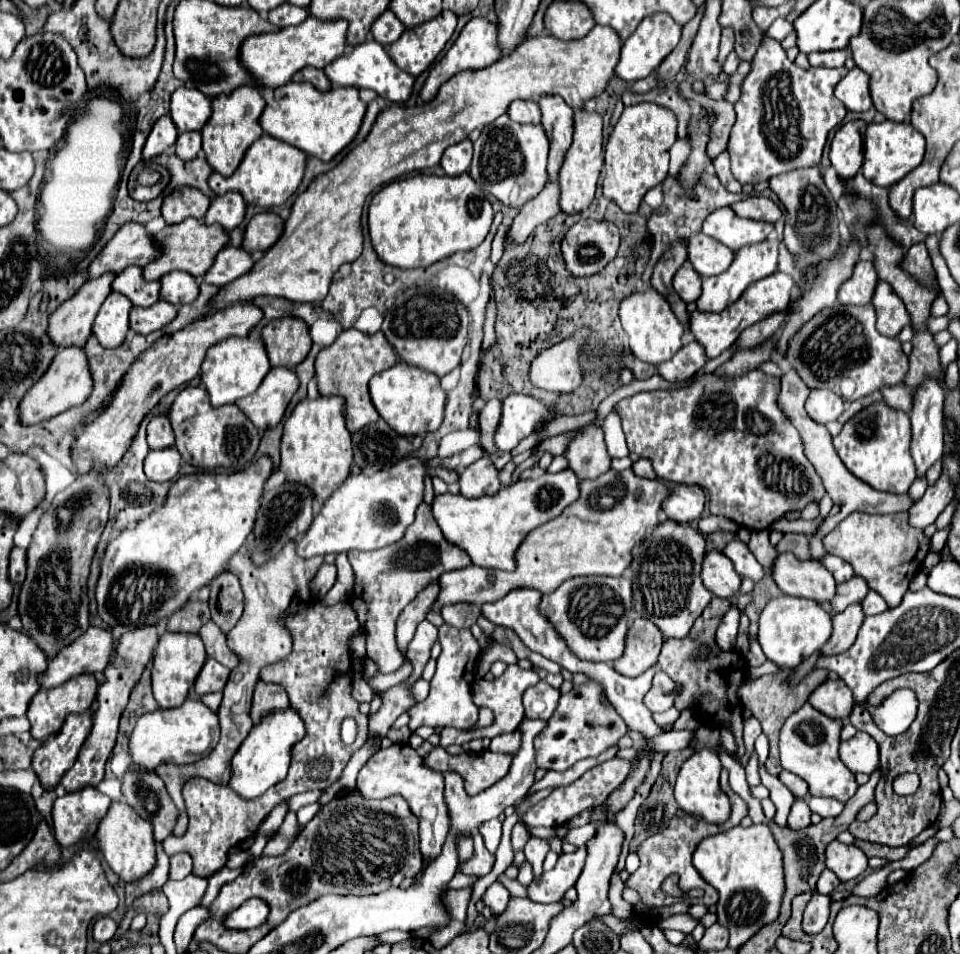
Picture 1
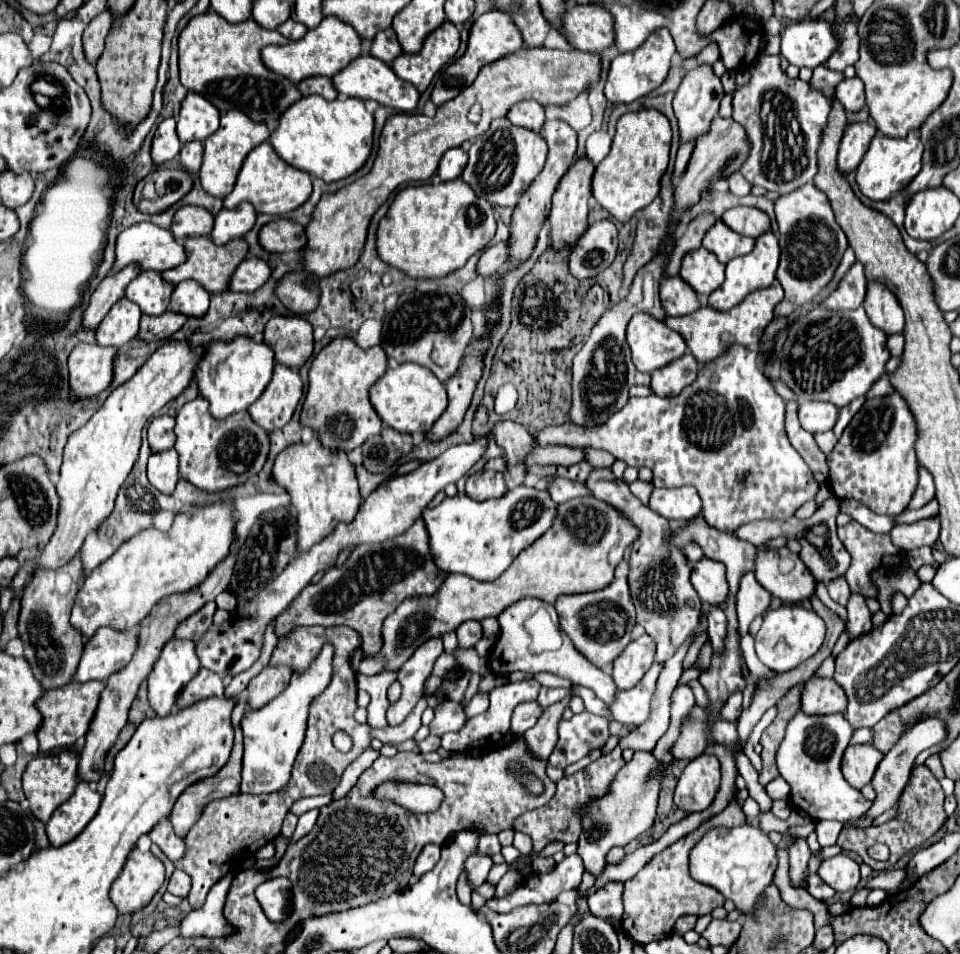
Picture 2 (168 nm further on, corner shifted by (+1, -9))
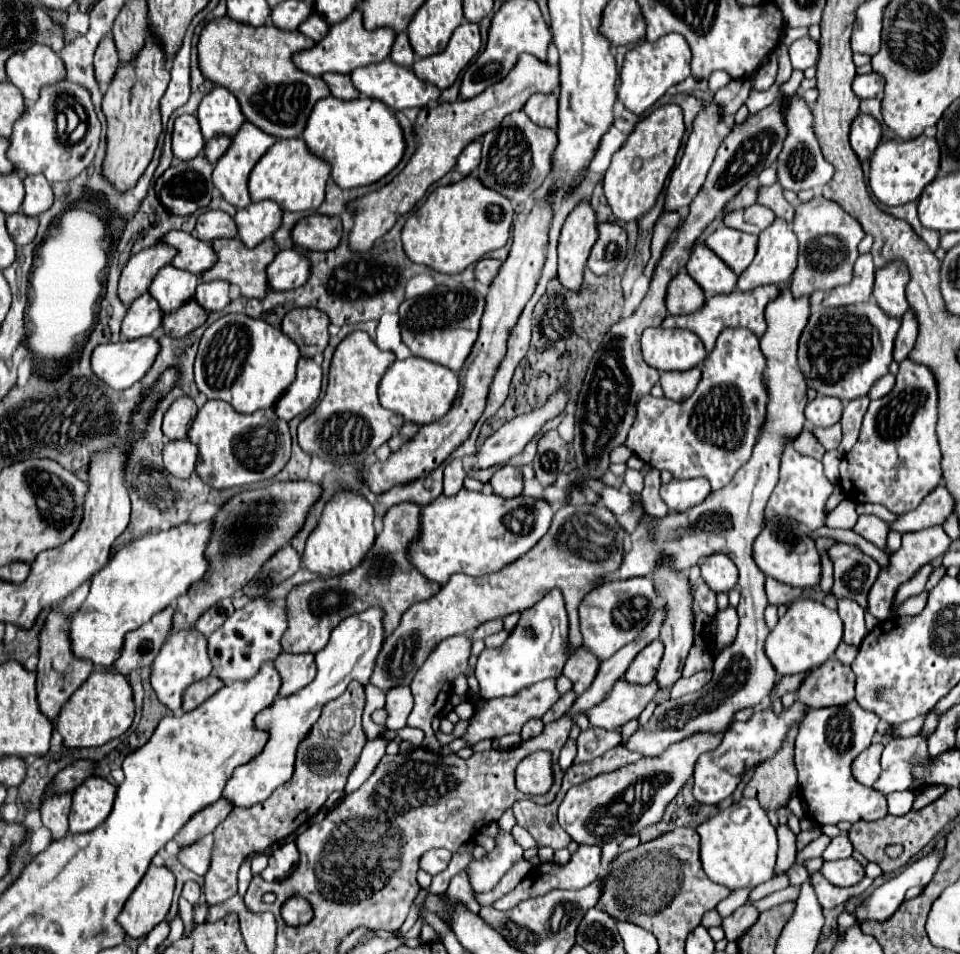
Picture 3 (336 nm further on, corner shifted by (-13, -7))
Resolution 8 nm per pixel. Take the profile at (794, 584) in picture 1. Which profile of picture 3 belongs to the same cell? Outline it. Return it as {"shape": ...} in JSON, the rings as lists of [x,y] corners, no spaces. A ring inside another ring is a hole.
{"shape":[[[773,517],[773,521],[763,523],[763,529],[753,543],[753,559],[767,577],[791,587],[813,587],[821,579],[821,561],[811,531],[789,517]]]}

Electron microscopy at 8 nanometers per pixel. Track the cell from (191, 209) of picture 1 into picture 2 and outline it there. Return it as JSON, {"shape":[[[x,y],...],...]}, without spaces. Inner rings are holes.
{"shape":[[[183,205],[175,211],[171,221],[171,235],[181,241],[189,235],[209,235],[213,229],[213,215],[205,207]]]}

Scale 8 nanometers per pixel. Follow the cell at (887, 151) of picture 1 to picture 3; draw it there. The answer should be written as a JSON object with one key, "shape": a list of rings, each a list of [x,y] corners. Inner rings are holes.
{"shape":[[[921,135],[911,141],[899,141],[891,139],[885,143],[879,143],[871,157],[871,173],[869,173],[869,185],[873,195],[883,205],[905,205],[909,201],[917,201],[923,187],[931,183],[939,173],[939,147],[935,137]]]}

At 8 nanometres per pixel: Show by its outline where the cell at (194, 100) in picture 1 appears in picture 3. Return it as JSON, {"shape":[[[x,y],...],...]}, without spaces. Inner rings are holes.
{"shape":[[[215,87],[209,95],[203,97],[197,117],[205,139],[219,135],[233,137],[245,123],[245,115],[241,113],[237,97],[225,87]]]}

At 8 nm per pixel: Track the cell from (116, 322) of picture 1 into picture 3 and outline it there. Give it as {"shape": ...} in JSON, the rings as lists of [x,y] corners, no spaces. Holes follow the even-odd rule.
{"shape":[[[149,293],[139,295],[131,303],[123,319],[123,327],[121,327],[123,339],[137,339],[151,335],[161,325],[161,319],[163,319],[163,311],[159,309],[159,303]]]}

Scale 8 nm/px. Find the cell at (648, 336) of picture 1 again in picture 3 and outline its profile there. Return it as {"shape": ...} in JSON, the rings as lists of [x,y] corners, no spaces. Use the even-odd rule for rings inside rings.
{"shape":[[[647,329],[641,345],[645,363],[657,371],[687,371],[707,357],[703,341],[687,329]]]}

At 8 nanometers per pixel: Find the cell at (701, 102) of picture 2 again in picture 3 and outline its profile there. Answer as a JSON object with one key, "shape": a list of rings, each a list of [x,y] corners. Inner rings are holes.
{"shape":[[[713,107],[713,109],[703,109],[699,113],[699,117],[695,119],[695,125],[693,125],[693,133],[689,135],[689,141],[687,141],[687,147],[685,147],[685,153],[683,153],[683,159],[681,163],[677,165],[677,169],[673,171],[671,175],[671,181],[669,181],[669,187],[667,187],[667,193],[665,193],[665,209],[667,213],[671,211],[679,211],[683,207],[687,207],[693,197],[699,193],[705,177],[707,177],[707,171],[715,159],[715,153],[721,145],[721,141],[717,139],[715,135],[715,127],[719,125],[719,109]]]}

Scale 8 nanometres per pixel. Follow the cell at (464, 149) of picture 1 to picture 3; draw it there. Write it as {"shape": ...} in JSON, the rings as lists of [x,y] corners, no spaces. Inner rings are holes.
{"shape":[[[471,141],[459,155],[459,161],[457,161],[457,171],[465,177],[469,173],[473,173],[479,165],[479,159],[481,159],[481,143],[479,141]]]}

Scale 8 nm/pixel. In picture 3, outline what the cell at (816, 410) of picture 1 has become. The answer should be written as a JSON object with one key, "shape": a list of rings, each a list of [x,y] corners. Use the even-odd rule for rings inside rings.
{"shape":[[[817,395],[805,407],[805,417],[811,427],[829,427],[839,423],[843,415],[843,403],[837,397]]]}

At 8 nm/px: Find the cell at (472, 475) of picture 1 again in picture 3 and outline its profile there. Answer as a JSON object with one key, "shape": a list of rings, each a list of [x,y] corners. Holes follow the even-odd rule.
{"shape":[[[503,465],[495,471],[495,475],[491,477],[489,485],[493,487],[493,491],[497,495],[503,497],[519,497],[523,493],[523,475],[517,467],[513,465]]]}

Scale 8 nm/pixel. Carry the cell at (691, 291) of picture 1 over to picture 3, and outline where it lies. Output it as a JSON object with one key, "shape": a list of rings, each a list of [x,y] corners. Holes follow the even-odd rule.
{"shape":[[[679,271],[677,277],[671,279],[665,295],[665,307],[671,315],[695,313],[705,303],[705,295],[701,287],[689,277],[687,271]]]}

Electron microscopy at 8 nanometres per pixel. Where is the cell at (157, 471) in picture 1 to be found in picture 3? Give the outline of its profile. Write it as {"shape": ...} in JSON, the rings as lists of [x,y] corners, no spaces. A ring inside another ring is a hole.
{"shape":[[[179,439],[179,441],[169,441],[163,447],[163,463],[165,469],[179,477],[179,479],[189,479],[197,461],[197,447],[189,439]]]}

